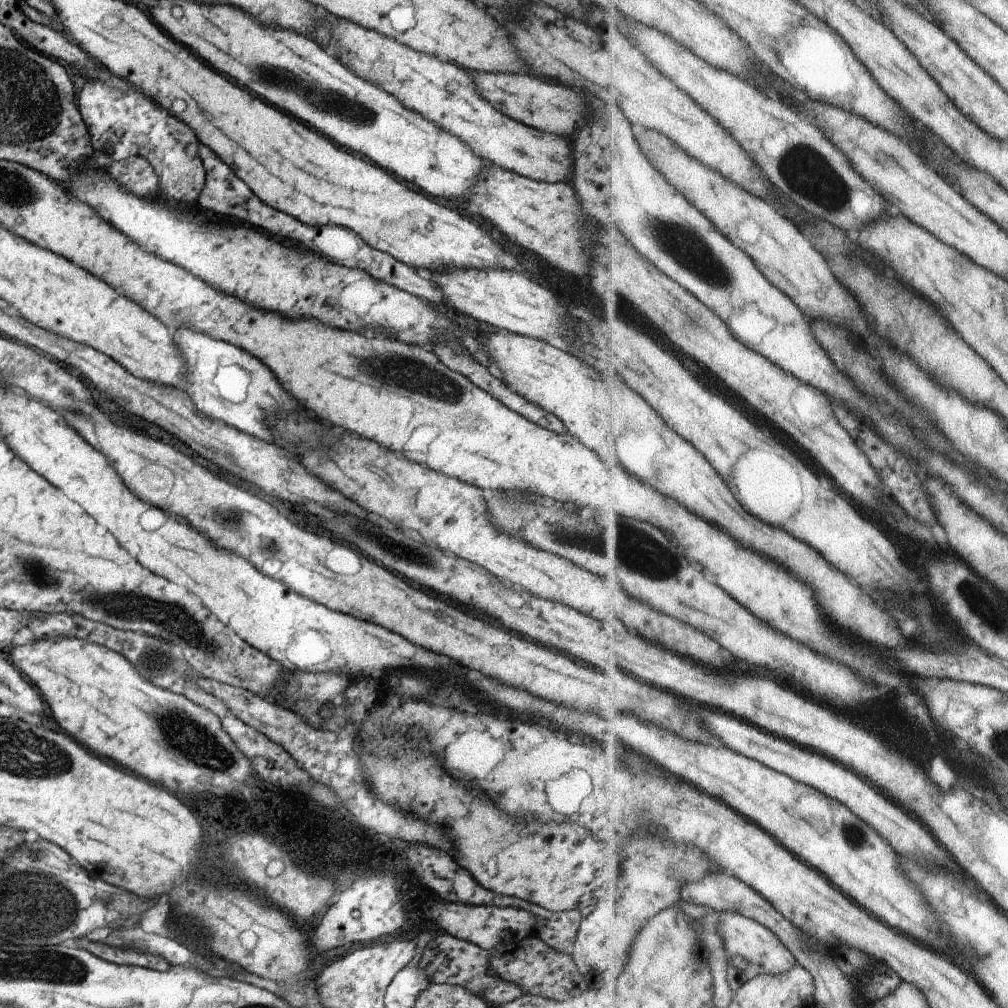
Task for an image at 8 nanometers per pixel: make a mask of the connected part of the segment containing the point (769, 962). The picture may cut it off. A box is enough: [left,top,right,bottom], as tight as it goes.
[720,913,799,992]

